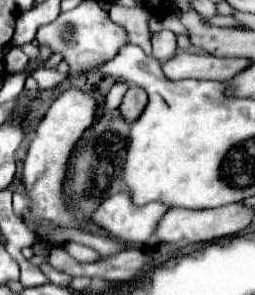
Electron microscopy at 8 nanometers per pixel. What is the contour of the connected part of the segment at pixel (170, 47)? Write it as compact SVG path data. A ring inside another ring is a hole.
M160 31L156 33L156 37L152 37L152 47L154 47L154 57L158 61L166 61L176 51L176 35L172 31Z

